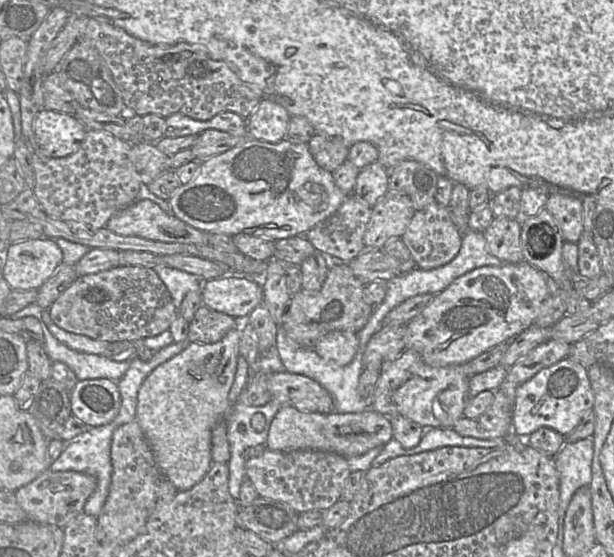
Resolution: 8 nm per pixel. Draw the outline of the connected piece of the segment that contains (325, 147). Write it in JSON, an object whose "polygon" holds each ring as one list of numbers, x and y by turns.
{"polygon":[[318,133,308,142,309,151,315,162,329,172,335,171,347,159,350,146,340,137]]}

